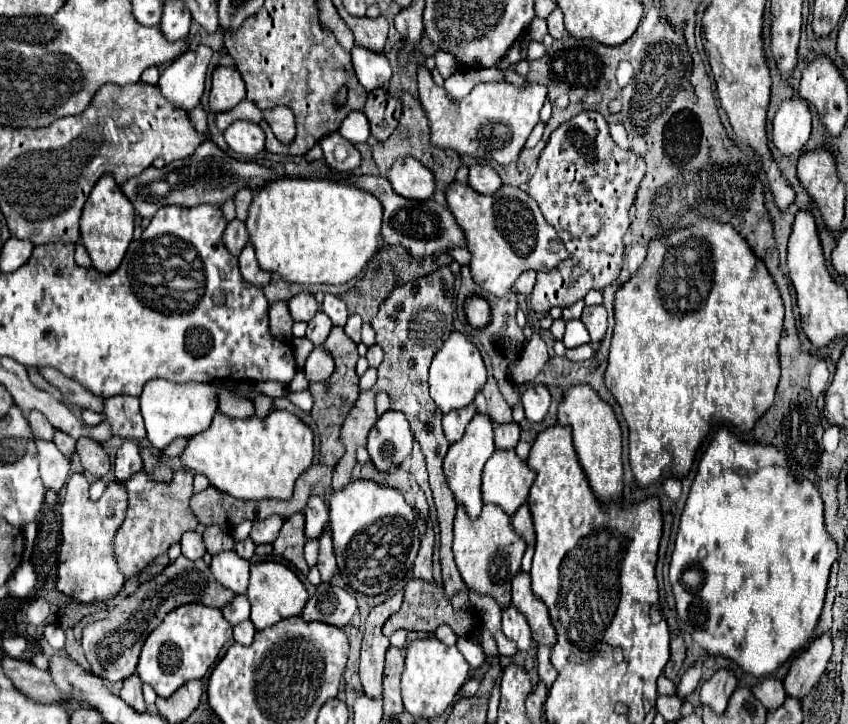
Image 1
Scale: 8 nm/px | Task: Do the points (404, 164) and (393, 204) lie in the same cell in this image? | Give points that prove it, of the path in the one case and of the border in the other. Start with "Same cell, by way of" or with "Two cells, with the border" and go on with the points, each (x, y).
Two cells, with the border (386, 178), (389, 181), (391, 188), (394, 190), (394, 193), (397, 193), (402, 197), (406, 197), (406, 199), (426, 201), (426, 199), (432, 198)

